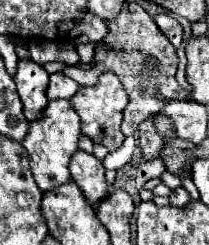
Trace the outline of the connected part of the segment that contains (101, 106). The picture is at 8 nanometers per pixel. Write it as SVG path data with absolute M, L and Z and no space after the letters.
M102 74L98 84L93 87L81 86L79 91L71 97L71 103L73 103L73 109L77 111L77 115L81 117L83 135L91 137L93 143L103 143L109 151L115 151L123 143L125 135L121 133L119 125L121 125L121 119L123 119L121 113L127 105L127 93L121 87L121 83L119 83L119 79L115 74Z

